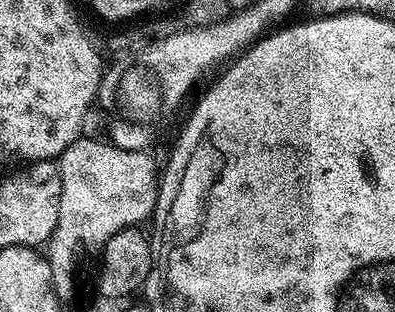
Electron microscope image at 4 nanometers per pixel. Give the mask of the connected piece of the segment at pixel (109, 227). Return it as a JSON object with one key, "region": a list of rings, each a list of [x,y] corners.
{"region":[[[87,135],[81,136],[74,143],[70,143],[70,147],[66,147],[66,151],[60,154],[58,164],[60,166],[60,174],[62,175],[62,199],[58,207],[58,223],[52,232],[52,238],[46,242],[46,256],[50,263],[50,271],[52,272],[52,285],[56,288],[57,294],[65,295],[64,293],[72,293],[76,289],[76,273],[80,273],[92,260],[95,262],[97,258],[103,254],[104,245],[110,239],[110,235],[114,235],[123,229],[130,229],[139,226],[140,221],[144,221],[153,216],[156,208],[156,190],[158,188],[158,165],[156,169],[156,161],[152,158],[151,152],[143,149],[123,149],[117,145],[109,143],[107,140],[95,141]]]}

